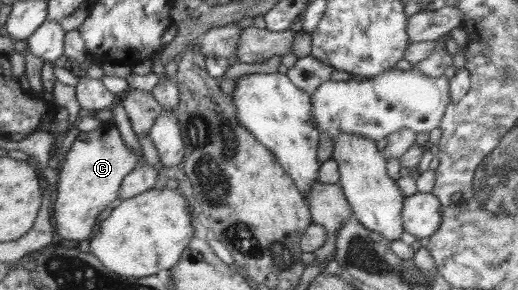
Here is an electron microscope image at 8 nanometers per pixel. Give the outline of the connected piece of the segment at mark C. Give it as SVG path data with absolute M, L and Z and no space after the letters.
M101 126L95 131L81 131L61 165L57 200L52 210L52 221L59 238L71 241L90 239L99 213L119 199L119 187L125 176L146 163L143 153L133 152L125 146L117 127Z

